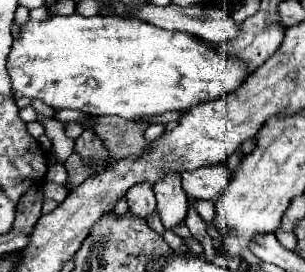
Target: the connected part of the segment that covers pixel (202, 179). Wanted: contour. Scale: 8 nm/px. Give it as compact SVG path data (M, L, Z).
M223 162L223 164L199 168L195 172L183 172L181 182L183 182L183 190L189 196L215 202L215 196L219 196L219 192L223 192L223 188L231 180L231 176L233 174L227 168L227 162Z

